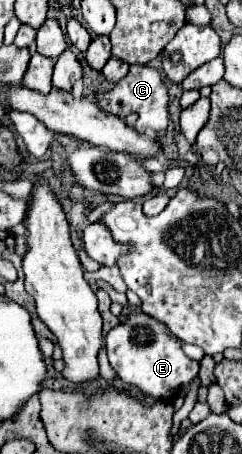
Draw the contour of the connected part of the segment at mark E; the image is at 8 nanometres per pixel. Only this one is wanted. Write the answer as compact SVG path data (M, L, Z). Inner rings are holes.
M145 312L131 314L117 328L113 328L105 336L105 346L115 374L123 382L137 386L143 394L149 394L157 400L165 400L165 402L171 400L173 396L177 396L179 386L189 384L193 376L199 372L199 362L189 360L181 350L181 344L169 334L169 330L165 330L159 320L147 316ZM141 328L145 328L147 332L147 340L143 342L139 334Z

